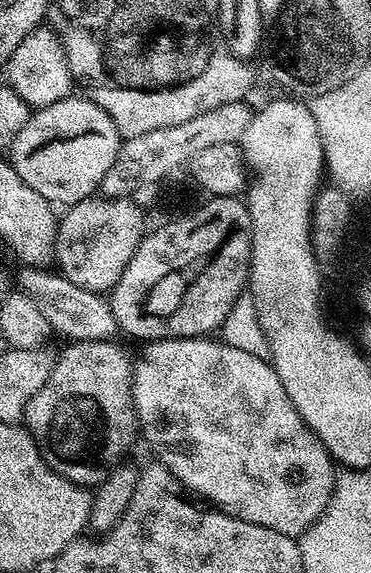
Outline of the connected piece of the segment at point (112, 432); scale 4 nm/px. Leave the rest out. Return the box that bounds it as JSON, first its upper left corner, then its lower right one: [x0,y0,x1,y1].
[24,342,136,488]

